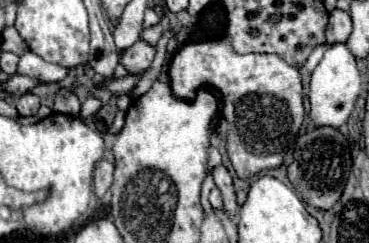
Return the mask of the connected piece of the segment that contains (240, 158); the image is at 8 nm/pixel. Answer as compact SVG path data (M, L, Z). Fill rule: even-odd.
M228 39L188 43L170 61L170 87L176 97L192 97L192 81L206 81L222 93L222 115L228 123L226 153L238 177L252 179L264 169L280 167L304 121L302 81L296 67L276 55L236 55Z

